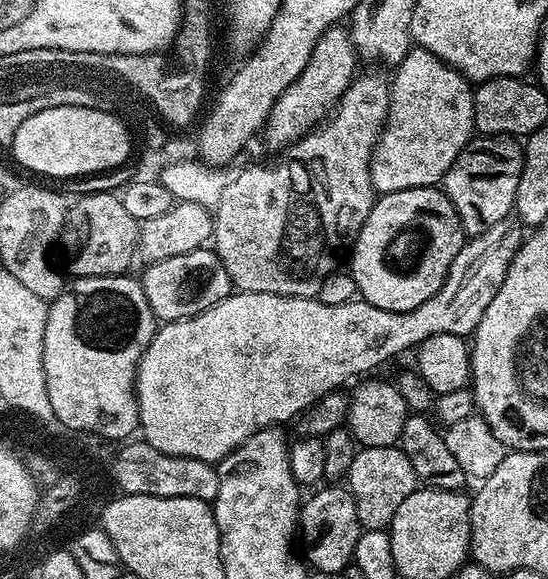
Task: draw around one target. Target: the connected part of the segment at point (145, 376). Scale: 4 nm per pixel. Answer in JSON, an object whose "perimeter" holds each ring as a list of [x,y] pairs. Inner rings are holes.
{"perimeter":[[[507,220],[500,224],[492,224],[482,234],[475,234],[469,240],[463,241],[460,252],[456,260],[452,260],[448,276],[444,284],[436,291],[431,298],[424,300],[416,309],[408,312],[392,312],[384,308],[376,308],[371,302],[365,300],[355,300],[344,304],[324,304],[319,302],[317,297],[313,298],[289,298],[288,296],[276,296],[275,294],[247,294],[245,292],[231,293],[229,298],[220,300],[212,308],[200,312],[191,318],[185,318],[179,322],[167,322],[159,325],[154,332],[154,338],[148,344],[148,348],[142,353],[142,358],[138,361],[138,381],[136,389],[138,391],[138,421],[140,423],[141,437],[152,448],[164,452],[168,456],[180,456],[181,458],[195,458],[204,460],[211,464],[221,462],[224,456],[228,456],[244,440],[248,440],[257,430],[267,430],[269,426],[281,427],[282,422],[293,423],[303,412],[307,411],[315,402],[320,401],[324,395],[331,391],[342,388],[346,381],[353,374],[366,376],[369,370],[374,370],[377,366],[385,364],[389,358],[394,358],[397,354],[402,354],[405,350],[413,351],[428,336],[440,336],[441,334],[451,334],[466,338],[473,335],[474,329],[480,324],[488,304],[492,304],[492,296],[500,292],[500,284],[504,284],[504,276],[508,272],[510,262],[516,256],[516,252],[521,248],[524,241],[524,230],[517,221]]]}

